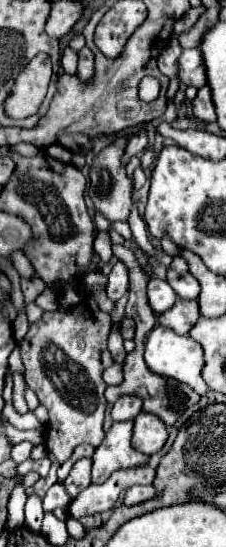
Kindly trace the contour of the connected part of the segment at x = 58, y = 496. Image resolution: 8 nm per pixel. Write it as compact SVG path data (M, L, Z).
M56 482L48 492L46 492L46 496L44 496L44 510L46 512L52 512L54 508L68 508L68 504L70 504L70 496L66 494L66 488L60 484L60 482Z

